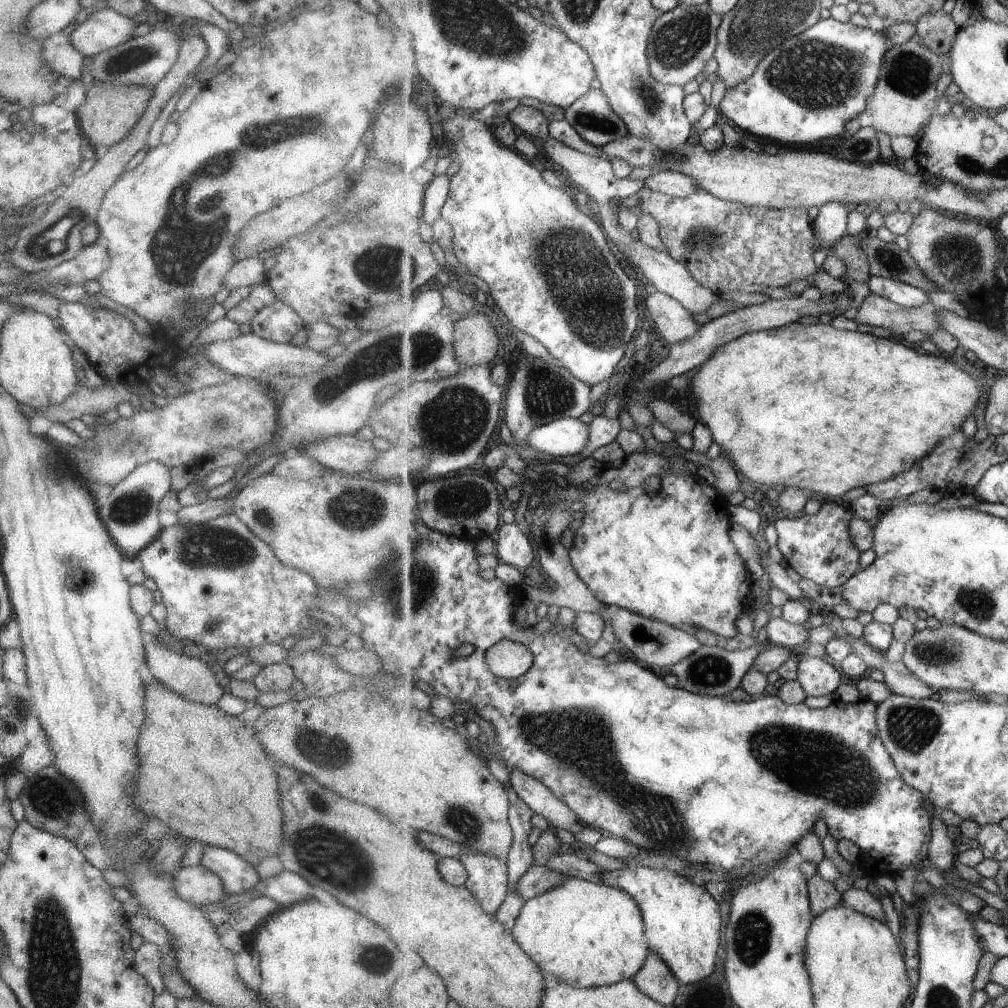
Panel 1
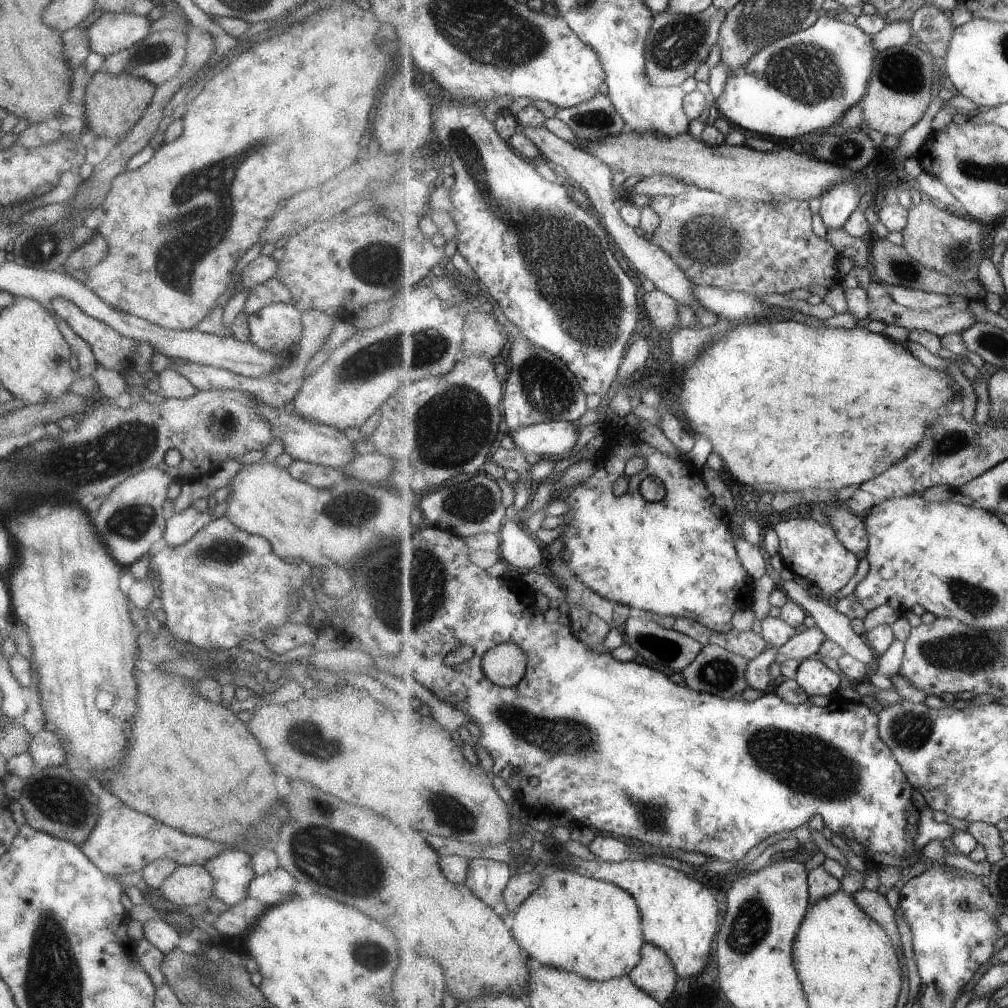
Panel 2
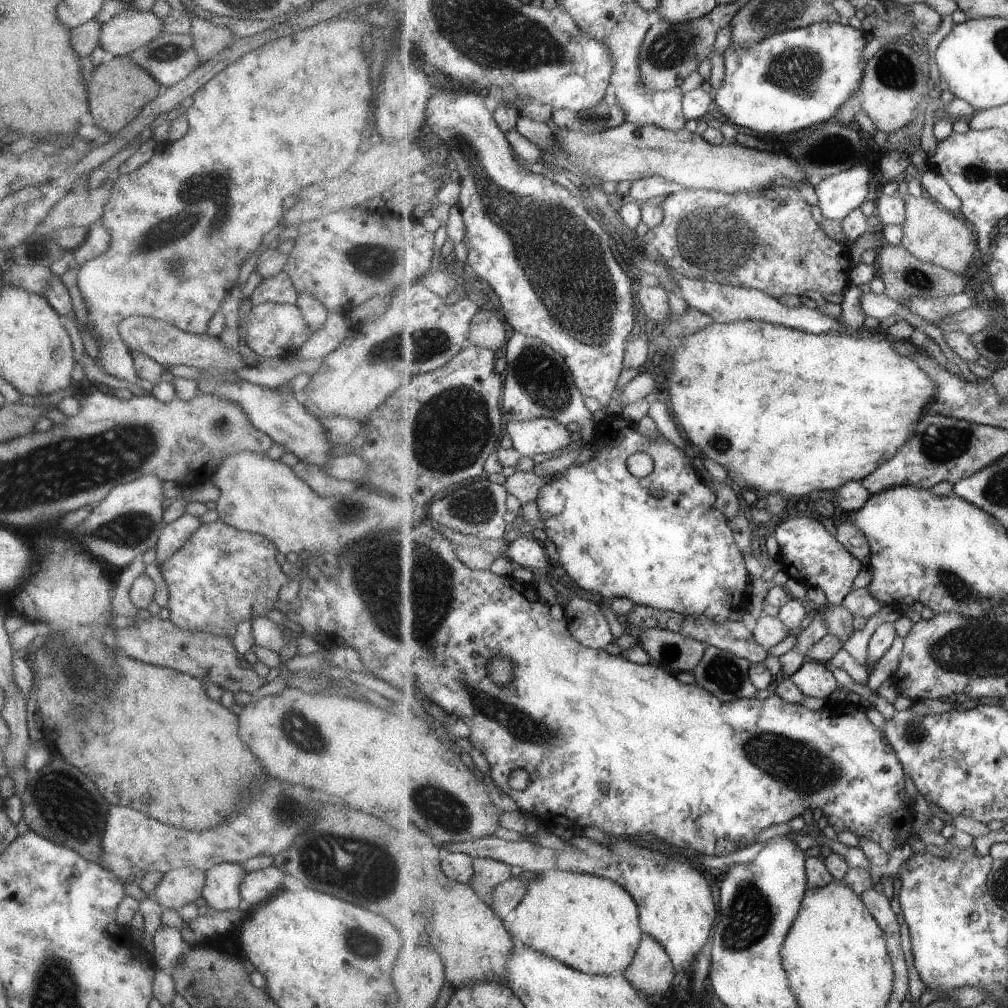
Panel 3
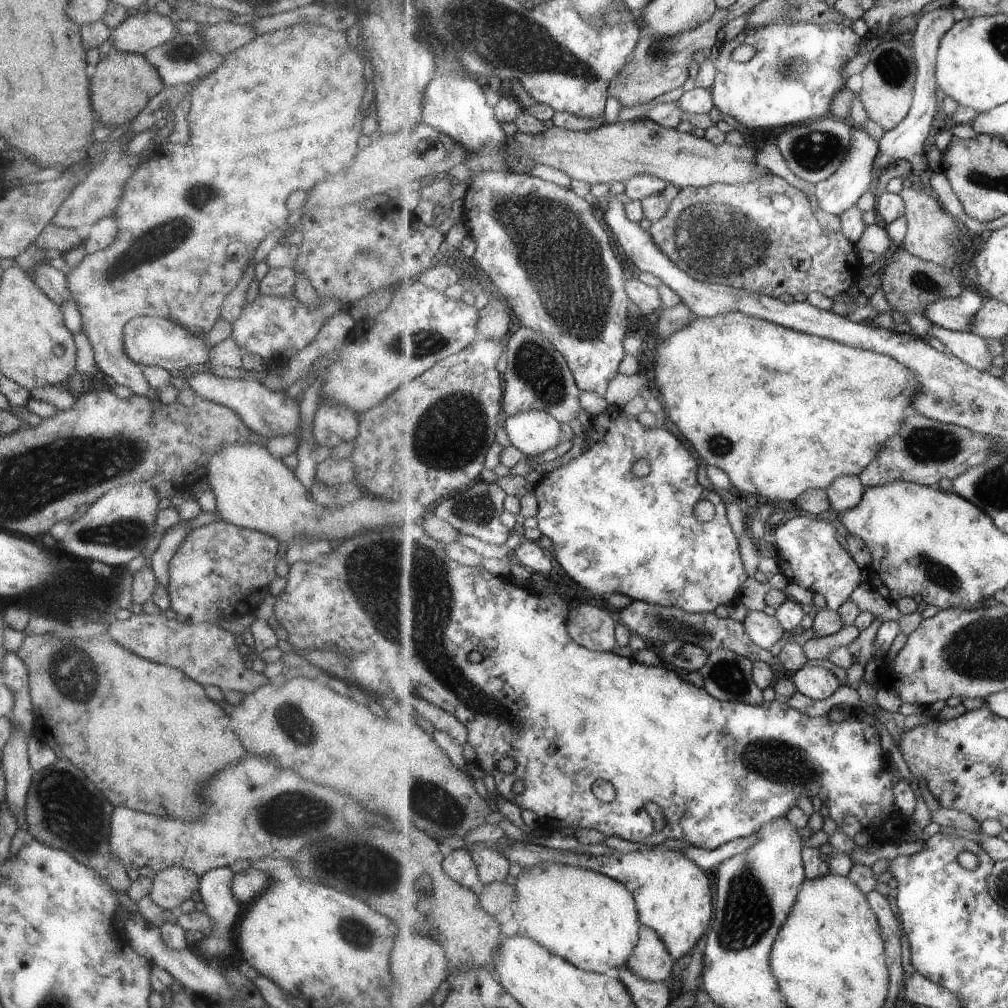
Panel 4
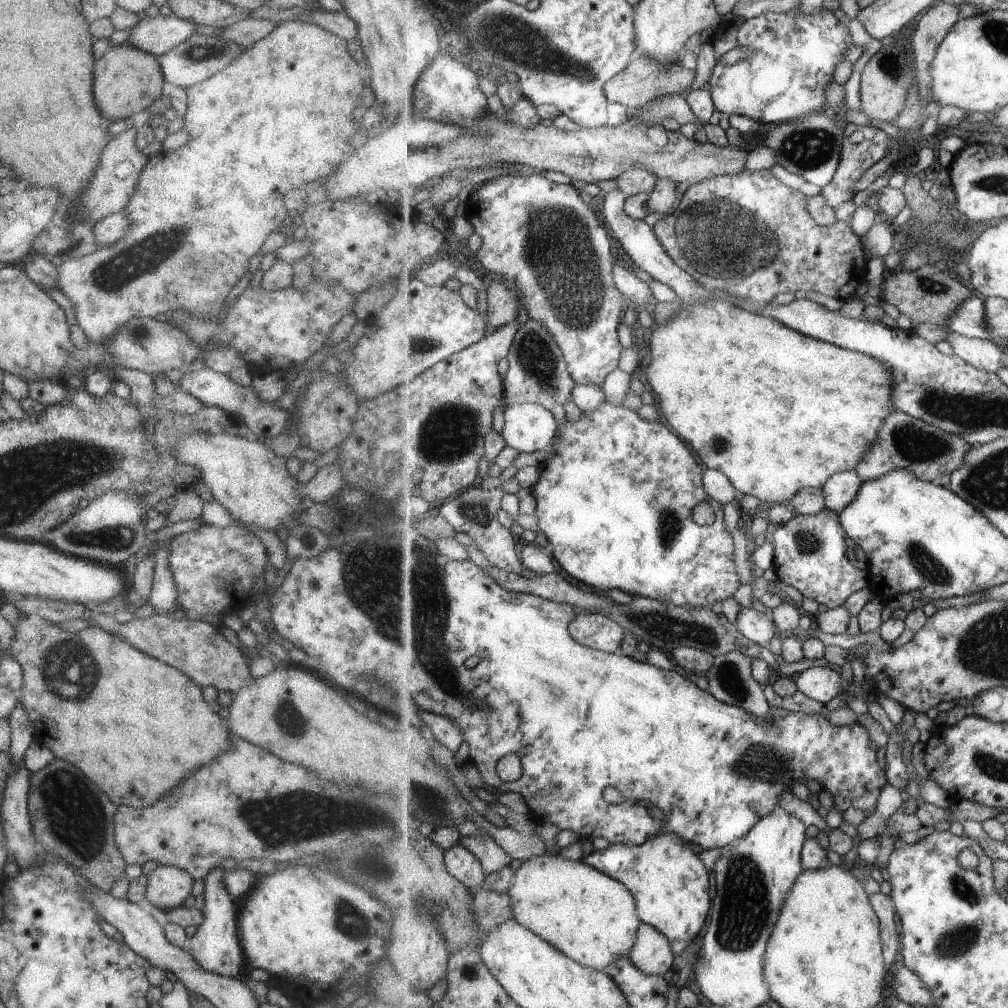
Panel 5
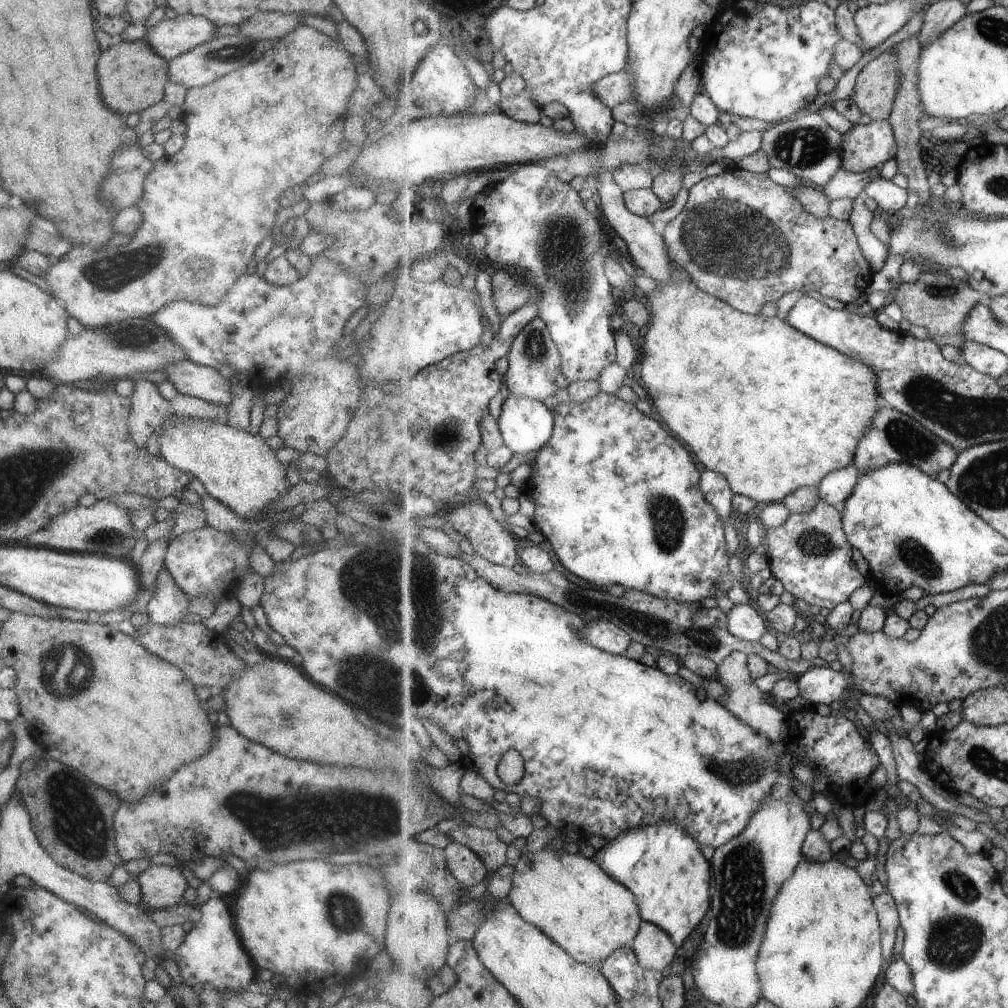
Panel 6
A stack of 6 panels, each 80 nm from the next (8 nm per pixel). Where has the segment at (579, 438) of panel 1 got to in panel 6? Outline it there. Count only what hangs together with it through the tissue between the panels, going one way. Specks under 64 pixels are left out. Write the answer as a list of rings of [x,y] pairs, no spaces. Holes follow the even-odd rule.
[[[506,395],[498,421],[505,445],[519,454],[537,452],[555,430],[554,412],[529,397]]]

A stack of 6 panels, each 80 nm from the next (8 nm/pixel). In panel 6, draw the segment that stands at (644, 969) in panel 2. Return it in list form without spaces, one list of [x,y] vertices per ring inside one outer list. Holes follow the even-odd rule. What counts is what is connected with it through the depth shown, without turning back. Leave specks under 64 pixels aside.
[[[643,921],[631,948],[643,968],[661,972],[673,964],[678,949],[665,929],[647,921]]]

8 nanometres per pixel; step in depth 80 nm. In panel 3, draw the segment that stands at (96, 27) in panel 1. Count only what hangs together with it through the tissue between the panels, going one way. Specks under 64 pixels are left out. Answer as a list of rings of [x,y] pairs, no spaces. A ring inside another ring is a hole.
[[[124,7],[111,19],[100,23],[97,44],[108,56],[125,57],[162,31],[162,20],[151,11]]]

